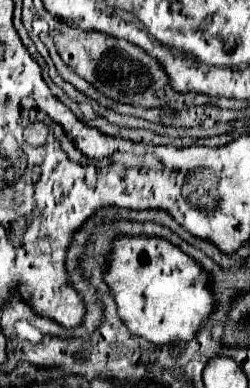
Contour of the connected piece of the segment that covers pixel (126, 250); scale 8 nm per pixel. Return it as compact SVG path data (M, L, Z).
M122 236L114 244L110 268L104 274L104 282L114 290L118 302L118 314L132 334L146 338L148 342L176 344L178 340L190 340L198 326L208 318L212 310L210 276L184 254L178 246L164 238L150 236Z

